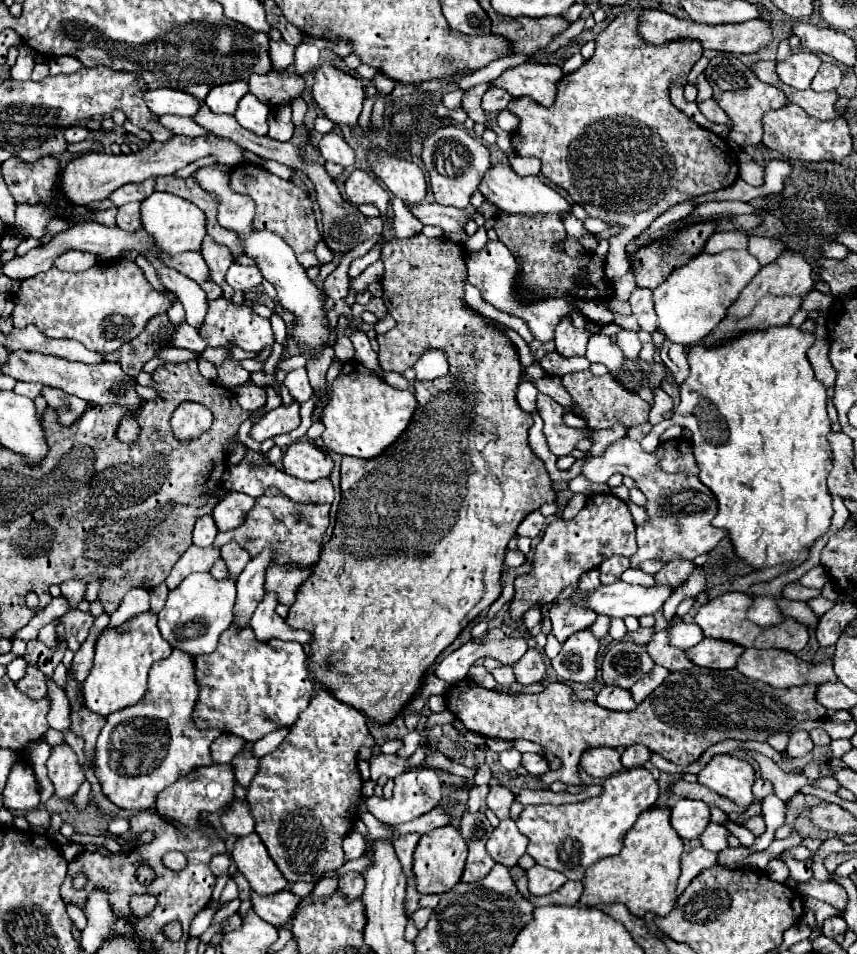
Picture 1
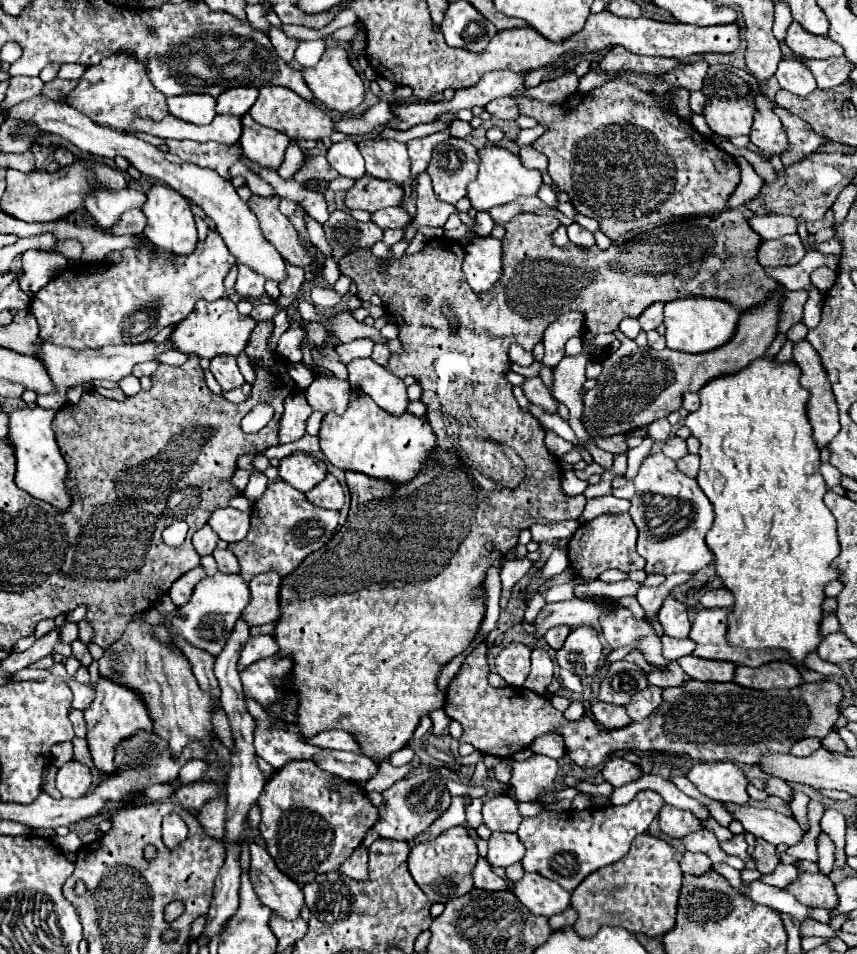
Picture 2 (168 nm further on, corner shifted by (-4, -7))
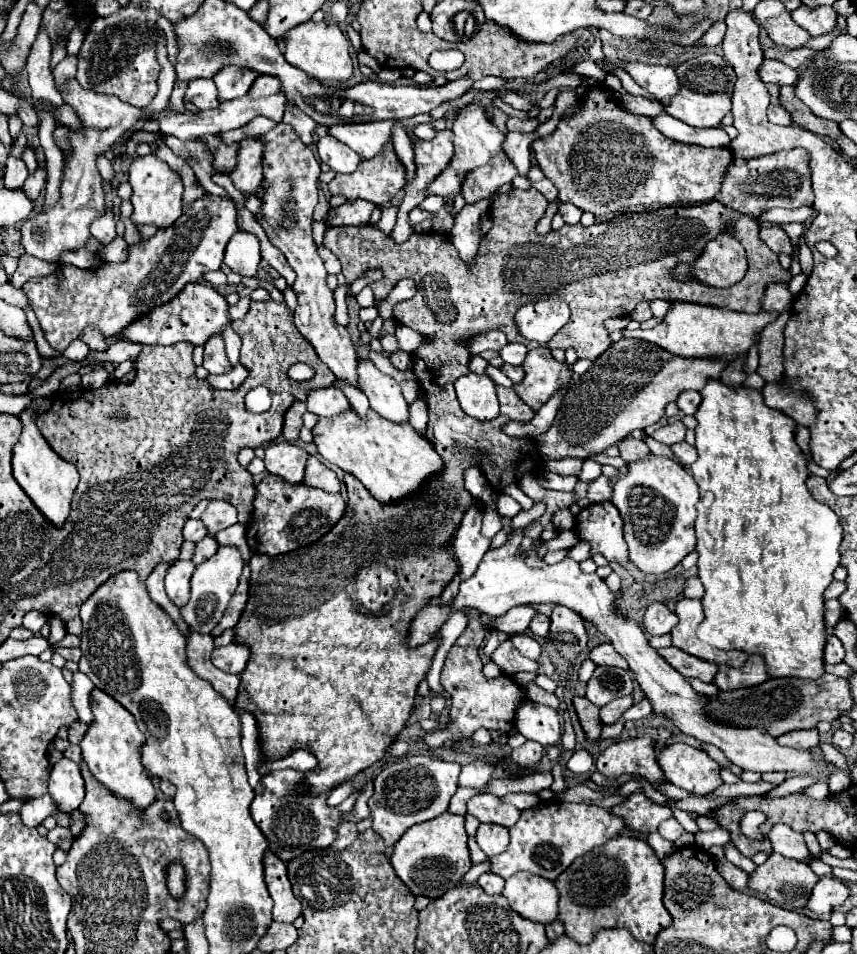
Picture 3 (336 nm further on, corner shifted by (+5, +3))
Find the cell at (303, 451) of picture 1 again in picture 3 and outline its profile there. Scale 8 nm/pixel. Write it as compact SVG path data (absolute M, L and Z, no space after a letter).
M285 441L285 443L267 445L263 461L265 461L265 469L271 475L277 475L287 483L301 483L307 457L309 457L307 451Z

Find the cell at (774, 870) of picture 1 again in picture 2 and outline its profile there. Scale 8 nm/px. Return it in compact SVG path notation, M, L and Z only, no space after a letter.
M756 839L756 847L754 847L752 855L756 859L756 869L762 875L770 875L778 867L778 857L776 857L774 845L766 843L764 839Z

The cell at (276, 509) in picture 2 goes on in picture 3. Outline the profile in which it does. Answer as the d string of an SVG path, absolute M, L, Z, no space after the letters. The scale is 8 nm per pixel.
M267 475L257 485L253 507L253 519L247 527L247 543L255 553L273 557L319 541L343 517L347 503L341 495L329 495L323 489L315 489L303 483L291 485L275 475Z

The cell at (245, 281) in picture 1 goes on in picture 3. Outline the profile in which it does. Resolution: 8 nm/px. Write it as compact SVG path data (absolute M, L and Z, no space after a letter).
M237 231L235 237L231 237L227 243L225 263L239 275L255 277L259 261L259 239L247 231Z

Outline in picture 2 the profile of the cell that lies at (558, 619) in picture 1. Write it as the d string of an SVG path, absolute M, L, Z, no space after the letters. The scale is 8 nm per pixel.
M564 625L552 627L552 631L548 631L548 633L544 635L544 639L546 639L546 643L548 643L554 651L558 651L558 649L564 645L564 639L566 639L566 635L568 635L570 631L572 631L572 629L570 629L570 627L564 627Z

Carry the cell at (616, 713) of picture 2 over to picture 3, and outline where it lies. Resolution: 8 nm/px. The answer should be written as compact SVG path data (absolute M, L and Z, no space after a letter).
M573 697L573 707L577 711L579 723L587 735L587 741L595 741L601 735L601 723L599 723L599 707L593 705L587 697Z

